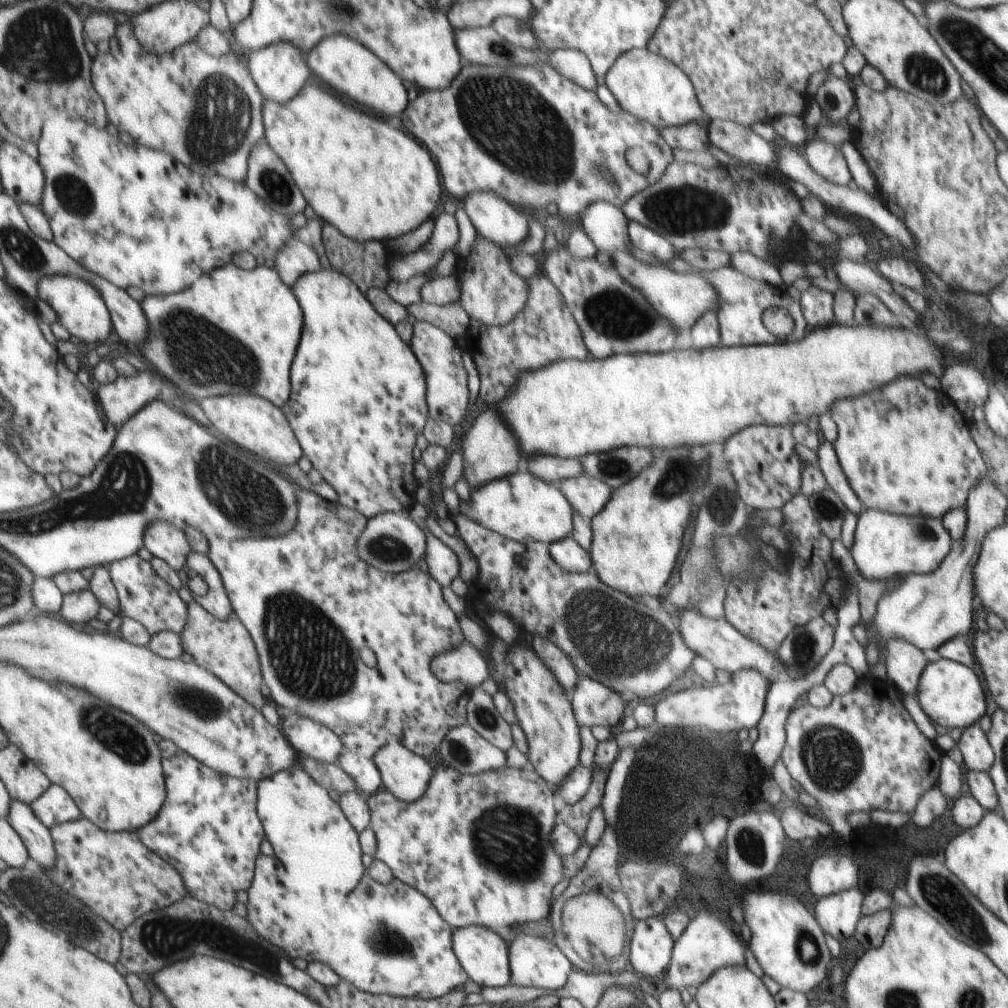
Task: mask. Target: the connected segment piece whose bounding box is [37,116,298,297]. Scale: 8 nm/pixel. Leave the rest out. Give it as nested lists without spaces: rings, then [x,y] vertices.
[[[69,116],[54,117],[45,124],[41,140],[37,144],[39,150],[37,160],[40,162],[41,168],[44,169],[47,180],[44,199],[41,200],[40,207],[51,224],[51,229],[55,234],[55,243],[73,260],[77,260],[85,270],[109,280],[125,291],[129,287],[137,287],[150,297],[166,297],[181,293],[183,290],[189,290],[189,286],[193,287],[193,284],[199,283],[210,272],[216,271],[217,268],[225,268],[226,264],[231,264],[234,256],[240,255],[241,252],[253,254],[261,266],[264,264],[275,266],[277,252],[281,252],[281,248],[285,248],[285,244],[296,236],[298,229],[293,228],[291,217],[279,214],[276,209],[271,208],[268,202],[261,198],[257,192],[253,192],[253,188],[249,188],[249,184],[246,184],[245,181],[236,182],[223,176],[202,175],[194,172],[191,167],[177,161],[167,152],[153,150],[153,148],[144,145],[137,146],[135,142],[121,140],[119,136],[113,136],[107,130],[99,130],[91,124],[85,124],[83,120],[73,120]]]

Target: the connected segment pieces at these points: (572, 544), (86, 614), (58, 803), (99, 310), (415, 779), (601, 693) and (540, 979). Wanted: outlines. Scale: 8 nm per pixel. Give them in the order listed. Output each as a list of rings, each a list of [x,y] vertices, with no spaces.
[[[569,536],[550,543],[552,560],[565,572],[581,573],[590,570],[592,567],[591,557],[585,552],[576,541]]]
[[[87,588],[83,592],[65,595],[58,615],[69,624],[87,628],[88,622],[98,619],[101,610],[101,602],[90,588]]]
[[[52,784],[45,795],[31,804],[35,816],[53,830],[57,825],[75,822],[84,818],[84,812],[76,798],[63,786]]]
[[[49,274],[39,282],[39,297],[46,302],[58,317],[58,322],[66,328],[70,336],[82,339],[83,347],[94,347],[104,344],[114,333],[112,314],[109,311],[104,294],[91,280],[71,274]]]
[[[391,746],[381,748],[381,752],[377,752],[377,756],[369,756],[368,758],[373,760],[373,764],[379,770],[380,780],[383,782],[385,790],[391,793],[396,800],[416,803],[417,800],[424,798],[432,778],[429,778],[431,768],[427,766],[427,762],[423,758],[415,756],[409,750],[399,750],[399,748],[391,748]]]
[[[579,676],[569,697],[571,712],[579,727],[590,728],[593,724],[613,726],[615,720],[619,722],[621,718],[623,698],[612,688],[606,689],[600,681]]]
[[[520,933],[507,945],[508,961],[511,963],[511,984],[513,986],[541,988],[541,990],[559,990],[569,976],[571,962],[545,938]]]

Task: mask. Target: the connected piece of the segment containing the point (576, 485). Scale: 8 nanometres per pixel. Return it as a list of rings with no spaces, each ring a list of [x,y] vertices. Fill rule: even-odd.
[[[588,475],[563,479],[556,485],[568,498],[576,514],[589,519],[603,509],[613,492],[613,489],[603,484],[601,480],[590,478]]]

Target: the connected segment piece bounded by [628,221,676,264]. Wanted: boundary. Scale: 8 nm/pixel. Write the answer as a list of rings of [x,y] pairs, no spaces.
[[[629,222],[628,238],[632,246],[649,254],[653,261],[665,264],[676,256],[674,247],[663,236],[637,222]]]

